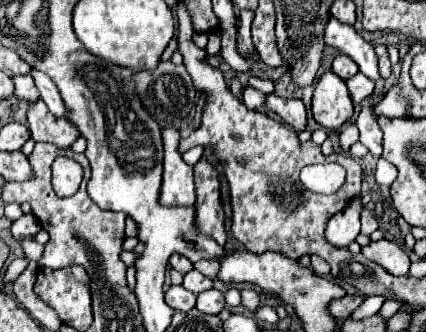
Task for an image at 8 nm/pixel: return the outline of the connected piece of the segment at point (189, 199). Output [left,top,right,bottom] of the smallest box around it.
[160,127,196,207]

